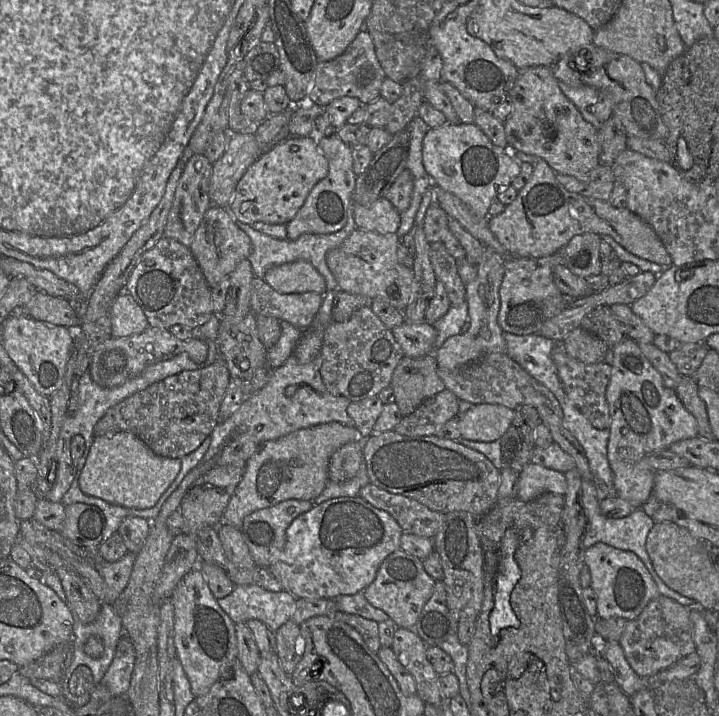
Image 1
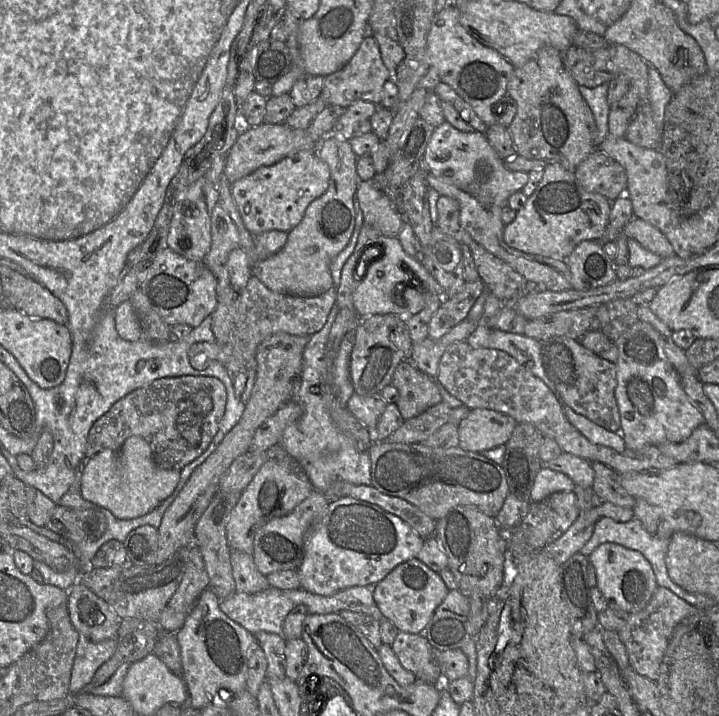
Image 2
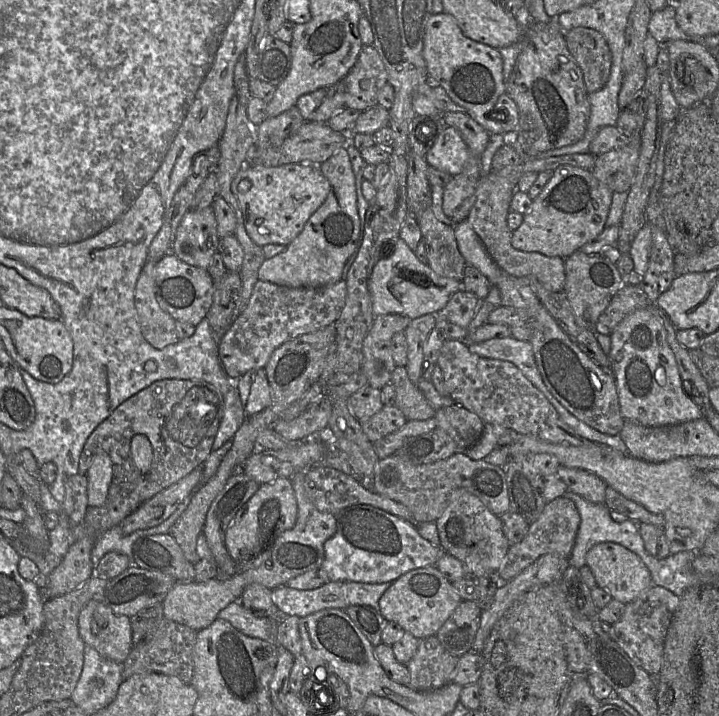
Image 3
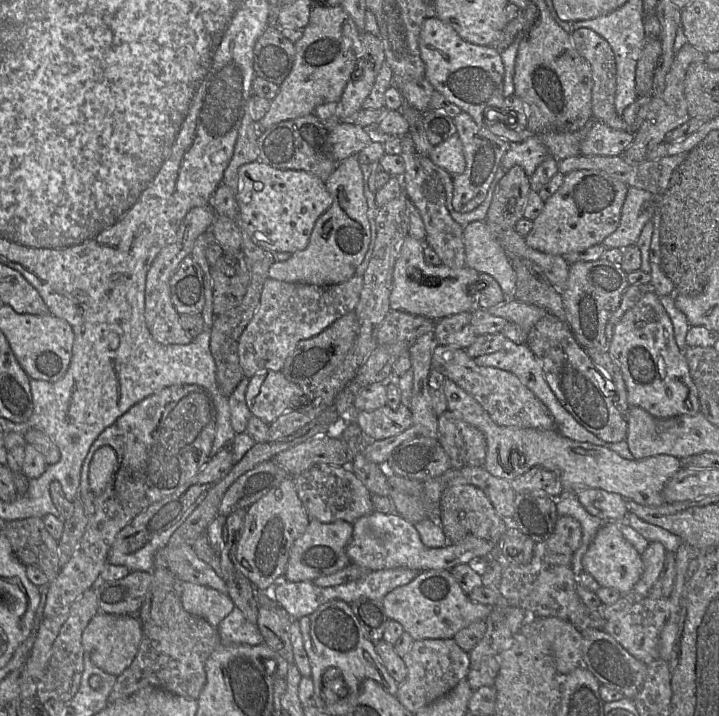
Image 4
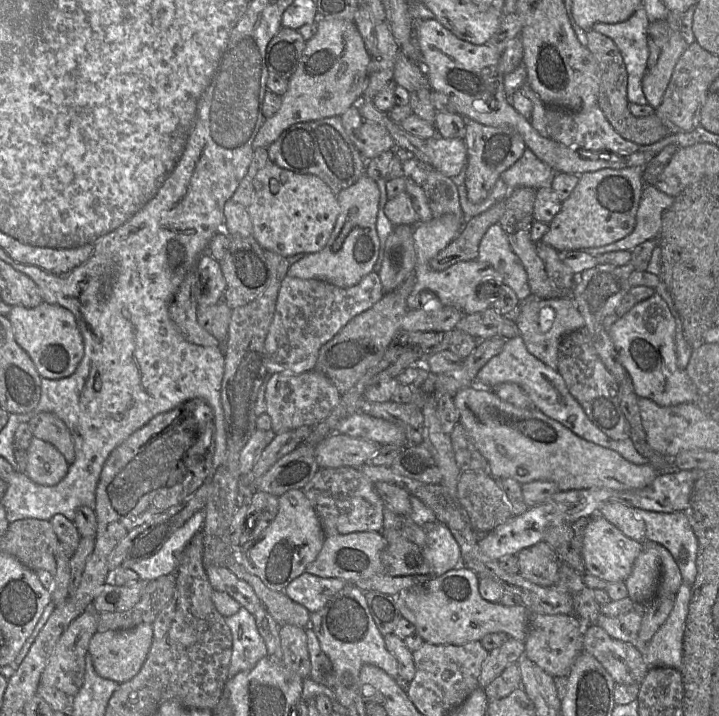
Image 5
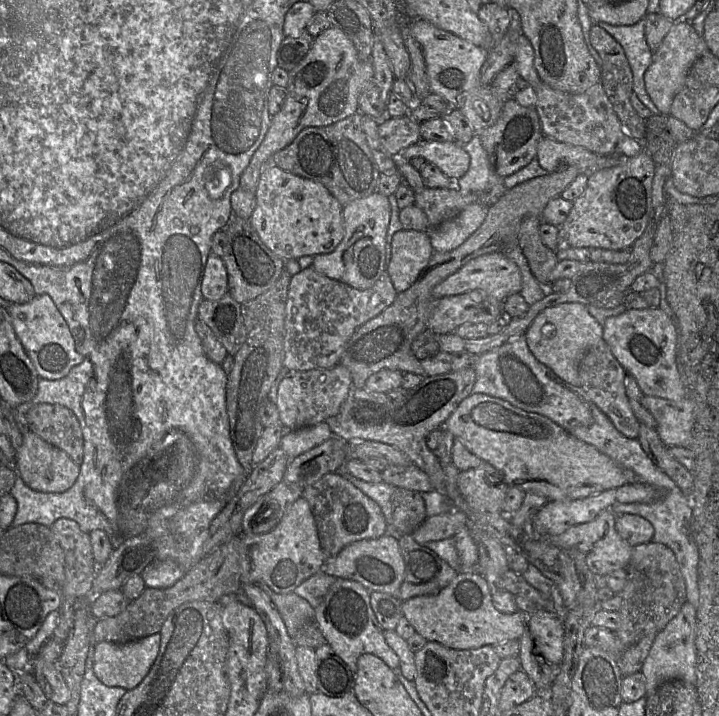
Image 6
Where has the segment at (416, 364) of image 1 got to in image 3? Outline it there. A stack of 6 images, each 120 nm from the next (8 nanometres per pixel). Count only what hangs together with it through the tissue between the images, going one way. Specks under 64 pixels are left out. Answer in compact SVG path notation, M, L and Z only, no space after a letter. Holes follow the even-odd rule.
M395 367L390 384L395 390L395 406L407 421L427 420L436 410L430 405L418 386L411 382L405 367Z

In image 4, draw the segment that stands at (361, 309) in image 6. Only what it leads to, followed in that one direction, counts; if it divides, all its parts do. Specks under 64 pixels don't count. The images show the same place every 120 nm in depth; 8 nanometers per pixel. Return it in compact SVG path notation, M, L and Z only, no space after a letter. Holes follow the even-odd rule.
M355 275L351 279L336 285L311 285L287 283L268 278L263 285L259 306L238 341L238 356L244 377L252 378L258 373L281 371L285 360L302 341L312 338L344 315L354 311L363 288L363 276Z

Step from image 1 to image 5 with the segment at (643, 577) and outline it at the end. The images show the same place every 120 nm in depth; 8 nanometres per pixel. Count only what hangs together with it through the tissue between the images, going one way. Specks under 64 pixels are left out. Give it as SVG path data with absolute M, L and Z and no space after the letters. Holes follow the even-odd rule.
M603 516L592 517L583 532L582 556L586 571L606 582L625 581L632 571L637 556L643 550L643 543L626 536Z

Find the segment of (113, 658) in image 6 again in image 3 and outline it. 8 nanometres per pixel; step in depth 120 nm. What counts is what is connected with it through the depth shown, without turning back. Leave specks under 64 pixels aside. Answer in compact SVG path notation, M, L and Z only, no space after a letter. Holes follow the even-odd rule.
M91 600L81 609L78 630L85 645L114 662L124 663L132 649L130 618L115 614L102 601Z

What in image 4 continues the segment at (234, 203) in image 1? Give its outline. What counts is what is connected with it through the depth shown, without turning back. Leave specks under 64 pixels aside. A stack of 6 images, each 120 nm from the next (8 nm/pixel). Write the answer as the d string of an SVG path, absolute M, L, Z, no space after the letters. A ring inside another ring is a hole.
M259 160L241 166L238 177L238 214L251 240L270 252L304 250L317 219L332 204L325 183L306 171L276 169Z

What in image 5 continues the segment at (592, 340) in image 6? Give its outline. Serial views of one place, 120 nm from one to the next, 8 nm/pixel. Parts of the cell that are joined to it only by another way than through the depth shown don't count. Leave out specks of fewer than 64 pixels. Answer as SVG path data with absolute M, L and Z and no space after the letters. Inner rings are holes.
M532 294L525 300L520 300L515 313L515 323L527 350L554 370L557 370L558 350L562 337L585 326L584 318L572 298L568 296L539 298Z

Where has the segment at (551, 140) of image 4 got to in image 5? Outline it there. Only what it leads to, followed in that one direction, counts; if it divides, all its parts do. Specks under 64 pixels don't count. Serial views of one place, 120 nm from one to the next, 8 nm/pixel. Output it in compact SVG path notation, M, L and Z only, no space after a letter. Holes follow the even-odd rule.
M526 148L523 155L501 175L509 190L518 187L539 189L548 187L555 172Z

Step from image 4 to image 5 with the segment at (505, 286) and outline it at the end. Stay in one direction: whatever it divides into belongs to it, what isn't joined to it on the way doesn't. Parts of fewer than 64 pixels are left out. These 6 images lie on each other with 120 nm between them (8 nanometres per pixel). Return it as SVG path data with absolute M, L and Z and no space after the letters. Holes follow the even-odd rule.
M499 224L488 228L479 244L478 261L489 263L503 276L519 300L531 295L527 272L520 258L513 252L507 235Z

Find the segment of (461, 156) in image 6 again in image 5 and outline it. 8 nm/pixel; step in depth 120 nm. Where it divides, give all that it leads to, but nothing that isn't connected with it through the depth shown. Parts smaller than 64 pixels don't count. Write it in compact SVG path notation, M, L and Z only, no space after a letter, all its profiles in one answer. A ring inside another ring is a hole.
M438 135L426 140L426 155L431 160L431 166L449 178L454 178L465 168L468 161L467 148L463 139L443 138Z

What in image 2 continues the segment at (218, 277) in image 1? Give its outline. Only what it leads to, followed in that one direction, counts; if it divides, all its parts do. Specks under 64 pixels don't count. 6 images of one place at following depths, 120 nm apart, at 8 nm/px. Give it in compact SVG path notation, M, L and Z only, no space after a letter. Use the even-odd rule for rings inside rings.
M219 202L211 216L211 246L204 258L210 269L225 265L228 255L239 247L239 232L227 210Z

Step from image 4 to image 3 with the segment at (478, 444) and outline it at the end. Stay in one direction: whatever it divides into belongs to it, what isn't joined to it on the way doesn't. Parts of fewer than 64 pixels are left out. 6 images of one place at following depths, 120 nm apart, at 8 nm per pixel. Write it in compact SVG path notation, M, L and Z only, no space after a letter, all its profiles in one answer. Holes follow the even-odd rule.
M457 404L435 412L437 427L444 430L455 442L456 452L464 453L480 438L484 423L473 412Z

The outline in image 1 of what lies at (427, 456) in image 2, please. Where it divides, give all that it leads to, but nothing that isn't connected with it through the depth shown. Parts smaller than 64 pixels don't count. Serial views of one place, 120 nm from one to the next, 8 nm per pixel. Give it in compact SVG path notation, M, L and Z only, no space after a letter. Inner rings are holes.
M385 431L364 440L363 455L370 483L416 500L433 511L463 511L481 517L497 502L499 470L486 456L455 440Z

